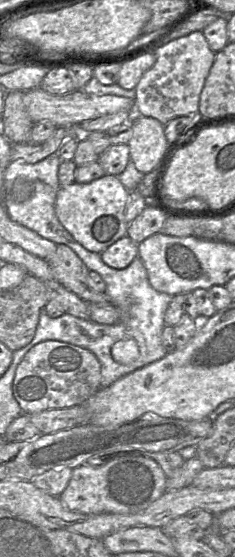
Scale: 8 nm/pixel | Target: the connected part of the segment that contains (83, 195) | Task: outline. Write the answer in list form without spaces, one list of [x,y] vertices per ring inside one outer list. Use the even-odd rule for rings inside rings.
[[[105,174],[88,183],[73,182],[57,191],[55,213],[78,243],[100,254],[127,233],[129,224],[125,220],[125,211],[129,192],[114,175]]]

